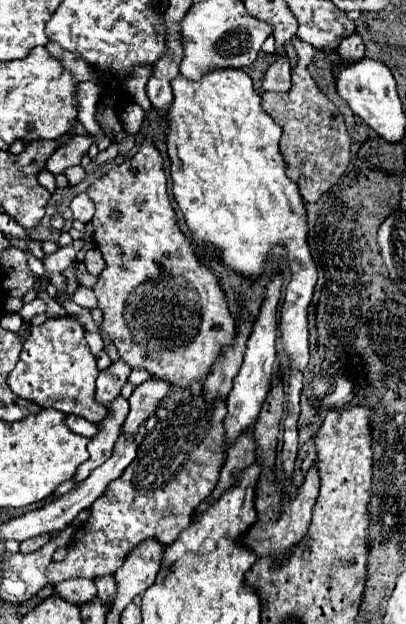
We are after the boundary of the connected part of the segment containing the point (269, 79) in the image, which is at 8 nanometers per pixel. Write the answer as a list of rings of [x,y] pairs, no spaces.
[[[279,58],[269,66],[263,78],[263,92],[287,92],[291,88],[291,68],[287,58]]]

